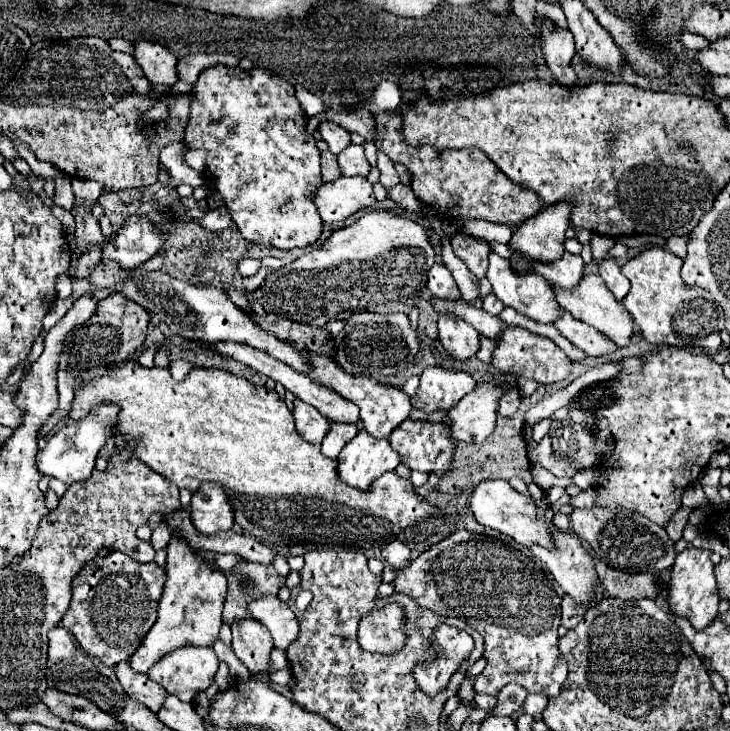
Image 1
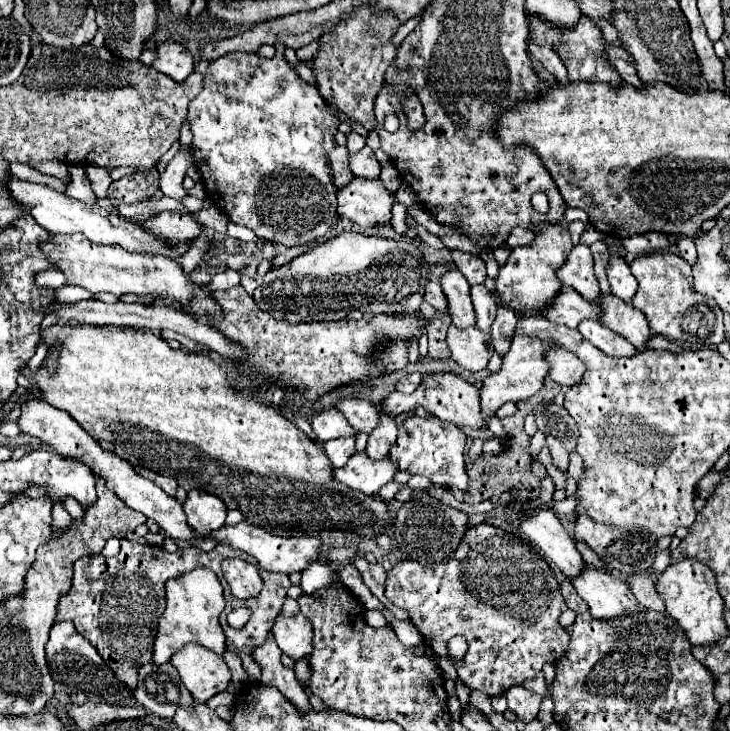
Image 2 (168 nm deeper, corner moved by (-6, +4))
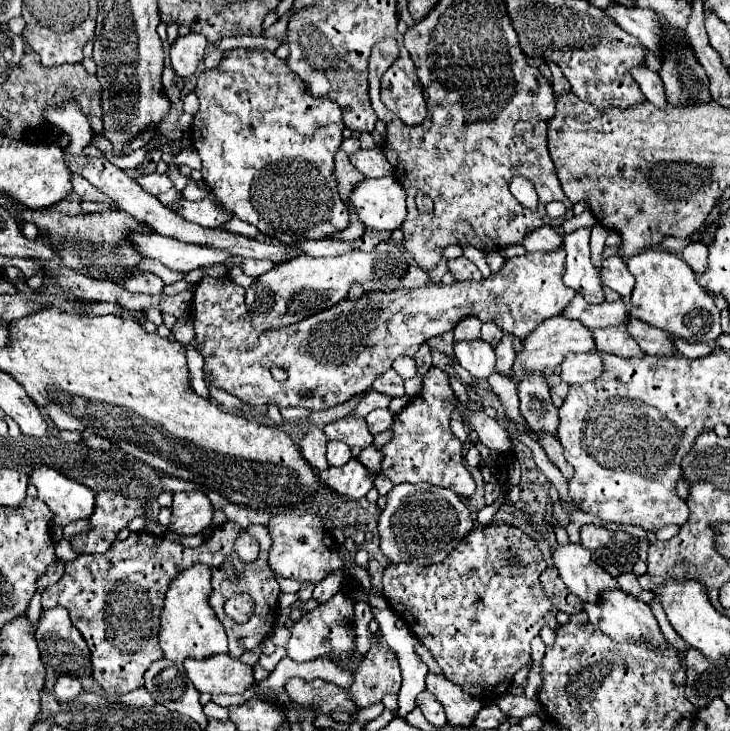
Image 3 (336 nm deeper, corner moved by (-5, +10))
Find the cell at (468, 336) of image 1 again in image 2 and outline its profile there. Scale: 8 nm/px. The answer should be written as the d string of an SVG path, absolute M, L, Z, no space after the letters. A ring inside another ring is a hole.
M451 323L447 331L447 345L451 349L451 357L469 371L485 369L495 351L491 335L475 325L459 329Z

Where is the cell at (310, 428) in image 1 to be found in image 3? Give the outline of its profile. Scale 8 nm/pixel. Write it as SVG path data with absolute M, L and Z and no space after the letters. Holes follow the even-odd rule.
M348 415L340 421L334 421L330 425L324 427L324 433L330 441L342 441L350 447L358 445L360 449L366 449L372 445L372 433L368 433L368 427L366 427L366 421L360 419L360 417L354 417L354 415Z

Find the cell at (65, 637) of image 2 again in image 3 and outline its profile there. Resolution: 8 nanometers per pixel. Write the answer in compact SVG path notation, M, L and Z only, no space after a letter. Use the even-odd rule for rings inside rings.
M54 607L54 609L42 609L38 627L36 627L36 643L40 649L40 657L44 667L58 675L70 675L70 677L88 677L92 675L92 663L90 663L90 651L80 635L80 631L72 625L68 617L68 609Z

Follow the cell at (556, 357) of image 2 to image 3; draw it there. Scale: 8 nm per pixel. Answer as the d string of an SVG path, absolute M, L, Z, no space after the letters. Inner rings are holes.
M568 353L562 363L562 381L588 383L602 375L604 363L598 353Z

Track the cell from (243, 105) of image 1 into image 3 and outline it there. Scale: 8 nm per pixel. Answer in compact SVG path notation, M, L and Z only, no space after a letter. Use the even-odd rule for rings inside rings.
M232 49L228 53L228 57L220 61L218 67L202 71L198 75L194 93L200 99L200 109L194 115L194 135L200 135L200 137L192 137L192 139L194 139L194 149L198 151L198 155L202 159L202 181L234 217L238 217L250 225L256 225L264 235L276 237L280 243L286 243L286 245L296 243L296 241L306 241L306 239L332 237L334 233L340 233L350 225L350 211L338 195L338 185L336 185L336 177L334 177L334 155L342 143L342 131L344 131L342 111L334 101L328 101L324 97L312 97L308 93L304 81L288 69L286 61L274 57L270 51L252 53L248 49Z

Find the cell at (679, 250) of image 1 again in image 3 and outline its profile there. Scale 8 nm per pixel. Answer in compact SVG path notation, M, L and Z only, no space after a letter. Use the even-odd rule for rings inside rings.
M690 243L684 253L682 253L684 261L688 261L688 265L692 267L692 271L696 273L696 277L700 277L706 269L708 269L708 247L704 243Z

